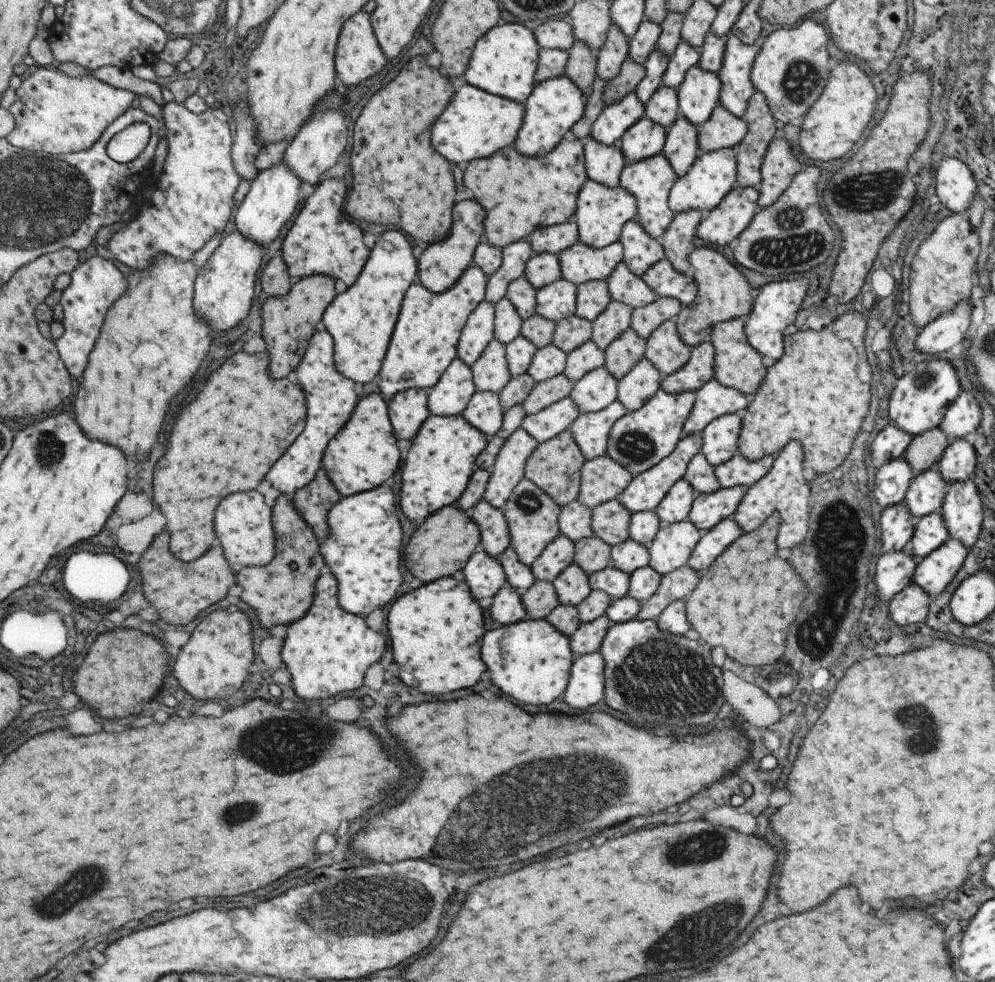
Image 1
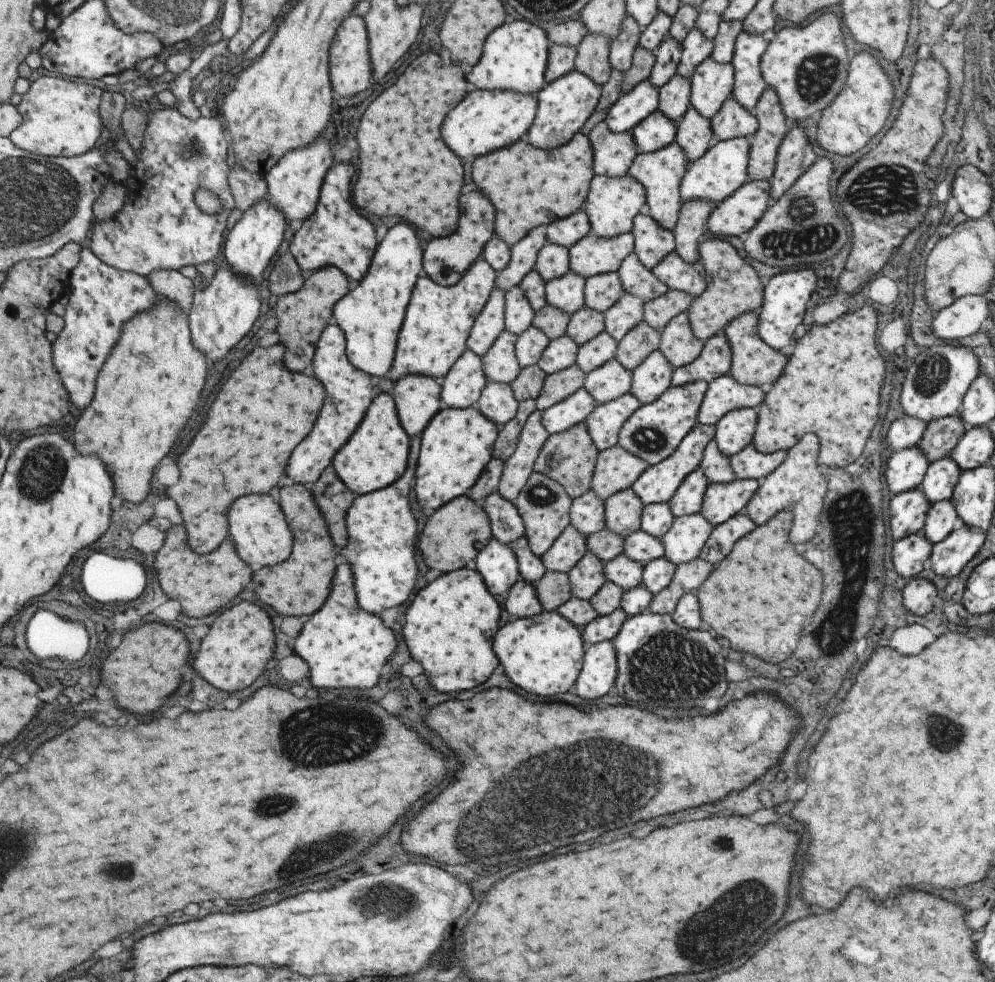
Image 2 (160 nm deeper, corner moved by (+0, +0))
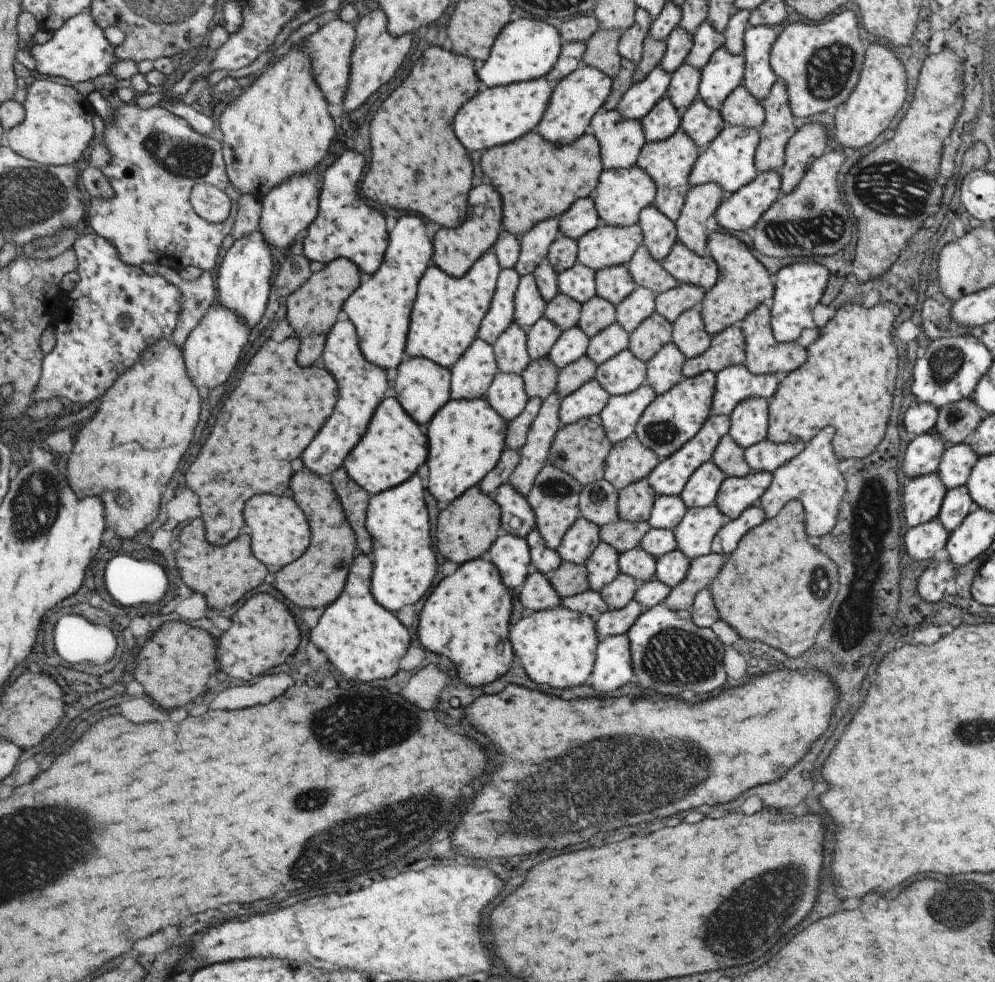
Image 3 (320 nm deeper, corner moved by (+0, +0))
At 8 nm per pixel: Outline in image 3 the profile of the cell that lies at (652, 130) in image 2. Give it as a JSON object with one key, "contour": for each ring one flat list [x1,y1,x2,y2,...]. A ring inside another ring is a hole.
{"contour":[[665,95,657,104,640,118,641,128,647,141,660,141,669,138,679,130,681,114]]}

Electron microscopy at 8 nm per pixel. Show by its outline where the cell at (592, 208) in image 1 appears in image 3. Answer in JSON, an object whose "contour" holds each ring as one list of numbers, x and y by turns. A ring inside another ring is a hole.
{"contour":[[633,165,626,169,602,169,592,199,602,224,628,227,638,222,639,212,652,204,655,195,656,184,651,177,637,165]]}

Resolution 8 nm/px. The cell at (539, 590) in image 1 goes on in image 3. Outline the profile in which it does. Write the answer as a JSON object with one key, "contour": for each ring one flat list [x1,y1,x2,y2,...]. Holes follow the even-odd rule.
{"contour":[[563,561,548,575,548,578,561,599,589,589,588,574,584,564]]}

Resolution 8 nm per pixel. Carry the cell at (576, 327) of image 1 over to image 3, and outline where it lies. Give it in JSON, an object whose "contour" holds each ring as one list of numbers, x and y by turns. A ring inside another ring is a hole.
{"contour":[[593,295,580,304,580,315,576,325,589,338,615,321,614,306,607,299]]}

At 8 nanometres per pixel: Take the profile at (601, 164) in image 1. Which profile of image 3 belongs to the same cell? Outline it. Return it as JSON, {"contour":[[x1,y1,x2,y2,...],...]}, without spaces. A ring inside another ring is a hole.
{"contour":[[597,111,588,124,587,132,593,135,600,148,600,161,603,169,626,169,636,164,636,158,646,138,637,119,626,119,619,111]]}

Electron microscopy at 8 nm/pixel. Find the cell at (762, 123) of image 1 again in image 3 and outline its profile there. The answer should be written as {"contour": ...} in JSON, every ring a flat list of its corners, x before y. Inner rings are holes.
{"contour":[[775,79,761,104,764,119,757,129,758,143,753,164,759,173,778,171,784,163,785,145,796,131,784,80]]}

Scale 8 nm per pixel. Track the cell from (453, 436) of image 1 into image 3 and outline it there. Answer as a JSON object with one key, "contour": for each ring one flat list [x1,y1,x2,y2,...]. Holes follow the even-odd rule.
{"contour":[[484,397,449,399,428,422,427,490,437,502,451,502,475,486,499,460,505,448,508,422,503,420]]}

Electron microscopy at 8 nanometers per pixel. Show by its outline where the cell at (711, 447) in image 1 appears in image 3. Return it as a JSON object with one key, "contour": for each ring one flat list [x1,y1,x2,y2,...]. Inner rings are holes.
{"contour":[[749,397,738,402,730,412,728,435,742,449,762,441,768,431,768,401]]}

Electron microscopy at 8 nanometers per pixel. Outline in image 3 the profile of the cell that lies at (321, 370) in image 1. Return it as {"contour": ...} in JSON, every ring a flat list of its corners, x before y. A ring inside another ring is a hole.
{"contour":[[349,319,335,322,331,332,327,336,327,342,323,348,323,366,341,380,341,404,337,404,337,412,329,416,329,424,321,428,321,436,309,444,309,452,301,456,305,468,311,472,317,472,317,476,328,478,333,471,343,466,345,457,349,451,361,440,368,427,373,411,384,399,387,390,387,378,385,370,371,364,361,354,358,347,356,330]]}

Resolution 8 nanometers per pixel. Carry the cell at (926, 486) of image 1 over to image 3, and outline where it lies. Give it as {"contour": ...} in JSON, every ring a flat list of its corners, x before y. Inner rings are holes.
{"contour":[[955,443,945,447,939,466,935,471,946,490,965,485,978,456,967,444]]}

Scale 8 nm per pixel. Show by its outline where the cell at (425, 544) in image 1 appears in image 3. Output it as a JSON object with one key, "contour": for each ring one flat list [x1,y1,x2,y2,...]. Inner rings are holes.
{"contour":[[478,485,472,486,465,492,462,492,457,498,454,498,446,508,440,510,437,524,435,524,436,532,433,546,441,557,445,557,446,560,450,560,451,562,460,565,461,563,481,556,485,550,488,550,500,533,499,521,499,505,493,500,492,496,481,492]]}

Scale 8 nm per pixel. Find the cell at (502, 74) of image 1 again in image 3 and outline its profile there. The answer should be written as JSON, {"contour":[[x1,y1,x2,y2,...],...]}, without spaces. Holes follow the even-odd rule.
{"contour":[[543,20,509,21,493,41,489,56,477,70,477,78,487,87,496,87,544,77,553,68,561,43,558,30]]}

